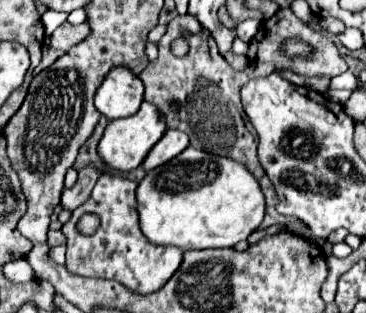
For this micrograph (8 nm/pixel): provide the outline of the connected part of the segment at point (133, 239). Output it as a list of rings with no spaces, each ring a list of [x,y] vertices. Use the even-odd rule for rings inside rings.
[[[104,172],[94,190],[92,196],[74,210],[70,222],[62,226],[62,232],[66,234],[68,252],[66,252],[66,268],[80,276],[92,276],[92,278],[114,278],[126,288],[130,288],[136,294],[152,294],[160,290],[170,276],[180,268],[184,248],[170,248],[170,246],[158,246],[150,244],[146,236],[142,236],[140,224],[138,224],[138,212],[136,212],[136,182],[122,178],[118,174]],[[92,212],[100,218],[100,226],[94,234],[84,236],[78,232],[78,220],[82,214]]]

